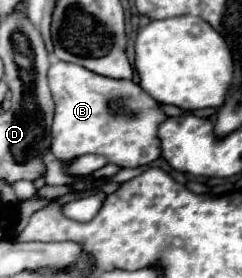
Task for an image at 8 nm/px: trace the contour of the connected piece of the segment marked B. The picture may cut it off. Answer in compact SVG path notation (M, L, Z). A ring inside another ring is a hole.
M55 61L49 67L49 87L51 87L51 95L55 99L51 151L59 161L69 161L77 155L95 153L95 155L107 157L109 163L115 163L119 167L141 167L141 165L149 165L161 157L161 141L157 137L157 129L167 119L167 115L163 113L161 103L155 101L149 93L145 93L135 81L117 81L117 79L97 75L75 63ZM113 99L123 99L123 103L125 103L125 107L119 113L115 113L111 109Z

